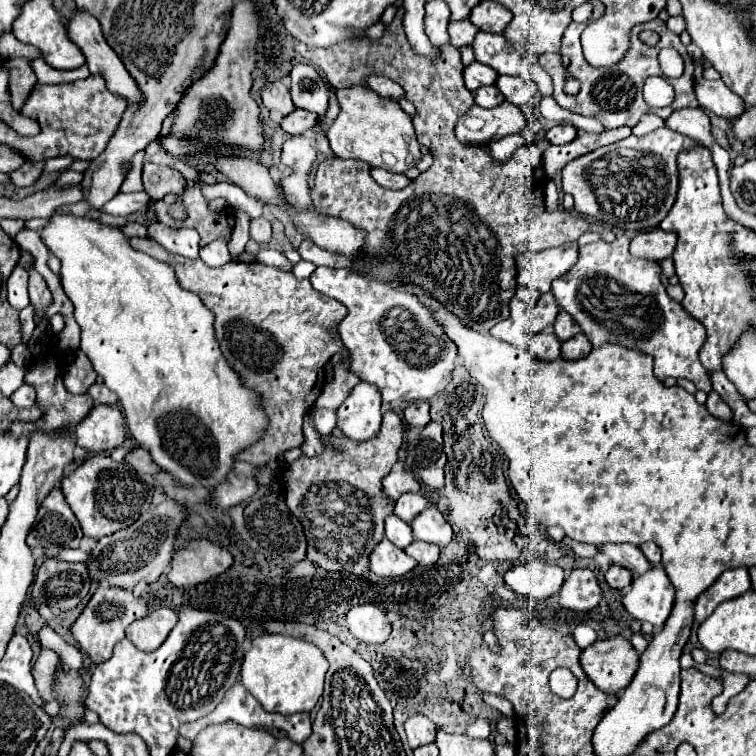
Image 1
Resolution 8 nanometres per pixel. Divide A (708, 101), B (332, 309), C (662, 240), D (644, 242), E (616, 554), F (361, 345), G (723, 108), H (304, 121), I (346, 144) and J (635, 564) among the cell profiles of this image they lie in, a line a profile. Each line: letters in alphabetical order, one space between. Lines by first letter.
A G
B
C D
E J
F
H
I

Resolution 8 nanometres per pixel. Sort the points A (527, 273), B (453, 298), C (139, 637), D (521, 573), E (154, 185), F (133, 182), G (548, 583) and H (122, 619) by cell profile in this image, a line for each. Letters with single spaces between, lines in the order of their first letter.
A
B
C
D G
E
F
H

